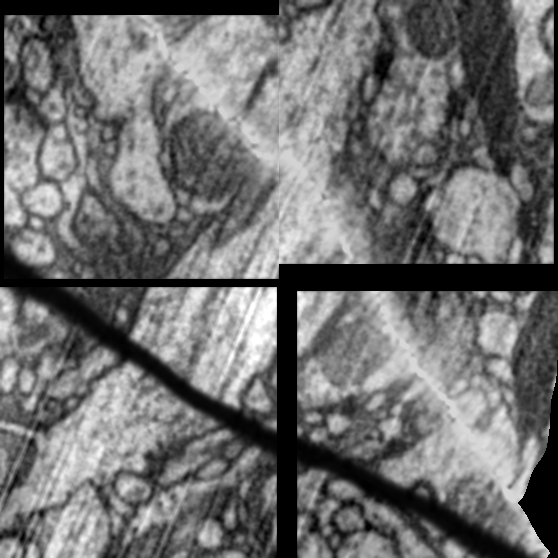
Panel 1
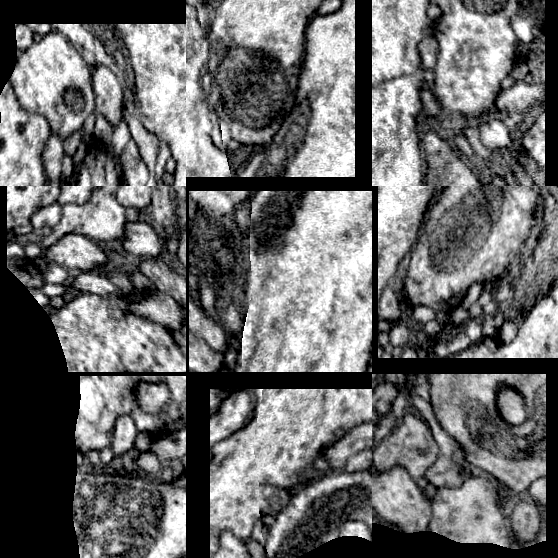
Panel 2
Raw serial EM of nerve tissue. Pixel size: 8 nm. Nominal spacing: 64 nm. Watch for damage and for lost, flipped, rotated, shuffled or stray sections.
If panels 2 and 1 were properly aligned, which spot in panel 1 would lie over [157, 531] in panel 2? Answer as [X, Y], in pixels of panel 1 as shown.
[22, 481]

